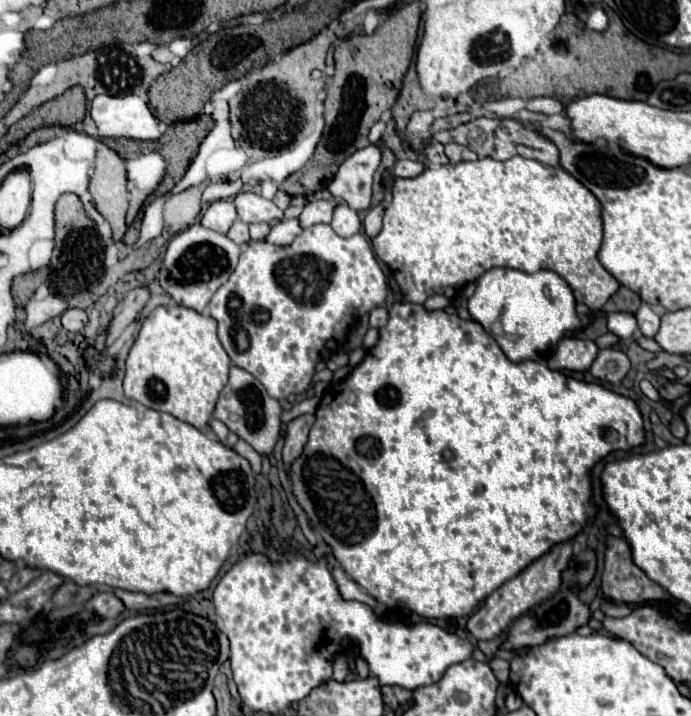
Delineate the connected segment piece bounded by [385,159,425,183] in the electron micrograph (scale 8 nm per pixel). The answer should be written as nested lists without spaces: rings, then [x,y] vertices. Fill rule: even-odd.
[[[397,161],[395,163],[395,167],[391,169],[391,177],[387,177],[385,181],[389,183],[393,177],[415,177],[415,175],[419,175],[421,171],[423,171],[425,167],[421,165],[421,163],[417,163],[417,161]]]

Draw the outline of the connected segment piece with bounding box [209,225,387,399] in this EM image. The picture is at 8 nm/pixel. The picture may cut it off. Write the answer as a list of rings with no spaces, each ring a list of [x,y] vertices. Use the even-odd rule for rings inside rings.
[[[313,225],[287,247],[249,241],[237,269],[211,297],[209,315],[217,321],[219,339],[231,361],[259,379],[271,397],[287,399],[291,393],[299,395],[309,389],[325,345],[345,341],[347,329],[343,331],[341,321],[359,319],[373,307],[383,305],[385,297],[385,275],[369,239],[361,233],[345,239],[335,235],[329,225]],[[291,279],[307,279],[301,297],[289,291]],[[255,311],[261,313],[263,321],[257,321]],[[235,325],[247,331],[247,351],[239,353],[235,349],[231,335]]]

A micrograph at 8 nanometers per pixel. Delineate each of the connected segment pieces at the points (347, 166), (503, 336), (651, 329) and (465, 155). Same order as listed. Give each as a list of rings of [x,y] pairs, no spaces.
[[[377,145],[359,149],[359,153],[353,153],[351,157],[347,157],[347,161],[343,161],[329,185],[329,191],[333,195],[339,195],[355,211],[369,209],[373,175],[379,163],[381,149]]]
[[[493,267],[485,271],[475,285],[475,293],[467,303],[467,311],[503,349],[513,361],[541,359],[553,349],[565,335],[583,327],[581,317],[575,311],[575,295],[565,279],[549,269],[539,269],[533,275],[515,269]]]
[[[641,303],[639,311],[635,313],[635,319],[637,319],[641,335],[655,337],[655,333],[659,331],[659,311],[657,309],[651,309],[647,303]]]
[[[447,143],[447,145],[445,145],[445,155],[447,155],[449,161],[453,161],[453,163],[477,159],[477,155],[475,155],[471,149],[467,149],[465,145],[459,145],[459,143]]]

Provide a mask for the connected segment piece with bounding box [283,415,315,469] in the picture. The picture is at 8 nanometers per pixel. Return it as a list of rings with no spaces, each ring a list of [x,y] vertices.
[[[299,415],[287,423],[287,435],[283,443],[283,461],[287,469],[291,467],[291,461],[297,459],[299,453],[303,451],[303,445],[307,443],[307,435],[313,423],[315,423],[313,415]]]

